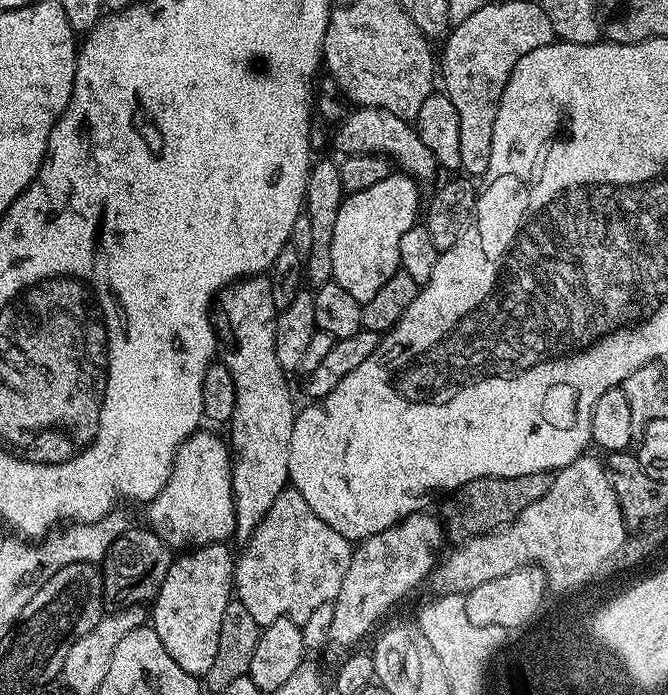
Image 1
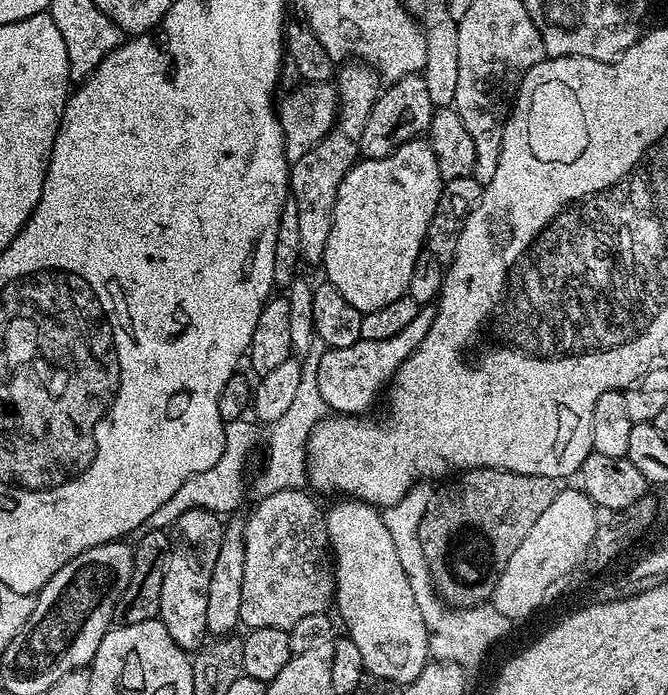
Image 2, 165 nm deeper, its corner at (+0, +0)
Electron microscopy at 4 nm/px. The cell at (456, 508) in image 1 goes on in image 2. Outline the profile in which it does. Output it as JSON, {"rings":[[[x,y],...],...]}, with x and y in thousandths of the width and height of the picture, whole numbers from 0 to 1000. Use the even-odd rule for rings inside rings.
{"rings":[[[704,673],[684,685],[689,685],[684,691],[672,689],[665,694],[672,696],[648,706],[638,740],[632,740],[632,757],[626,757],[626,774],[632,780],[632,797],[638,797],[653,852],[665,868],[680,875],[713,875],[735,865],[740,843],[763,797],[781,786],[781,774],[787,774],[799,751],[805,751],[805,744],[822,731],[823,722],[829,722],[835,696],[805,682],[753,679],[750,673]]]}

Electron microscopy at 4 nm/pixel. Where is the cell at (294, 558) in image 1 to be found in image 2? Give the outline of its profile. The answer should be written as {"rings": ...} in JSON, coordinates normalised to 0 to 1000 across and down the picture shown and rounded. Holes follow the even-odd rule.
{"rings":[[[416,705],[400,709],[395,721],[364,750],[368,814],[362,819],[362,878],[359,898],[367,905],[424,904],[440,901],[463,883],[487,879],[499,868],[503,849],[500,801],[491,784],[487,738],[460,714],[460,706]]]}

